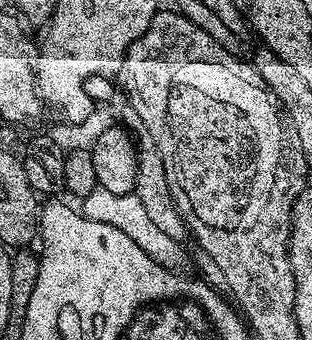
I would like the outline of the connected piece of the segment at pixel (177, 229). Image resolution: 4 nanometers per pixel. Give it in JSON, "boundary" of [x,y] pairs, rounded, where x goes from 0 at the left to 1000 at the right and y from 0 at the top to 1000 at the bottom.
{"boundary":[[[301,224],[269,238],[269,256],[282,279],[295,285],[298,303],[333,312],[349,312],[365,332],[375,335],[381,356],[401,382],[433,397],[436,435],[436,553],[429,568],[442,588],[455,594],[468,612],[471,632],[481,635],[487,656],[510,668],[513,679],[532,682],[535,694],[564,703],[587,703],[587,688],[596,688],[596,668],[590,662],[590,641],[571,624],[571,612],[558,600],[558,588],[538,562],[532,541],[532,500],[519,482],[519,459],[506,459],[506,435],[494,424],[494,412],[474,391],[465,388],[455,353],[442,341],[442,329],[429,329],[429,318],[410,303],[410,279],[397,274],[381,250],[369,253],[369,238],[359,229],[327,229]]]}

